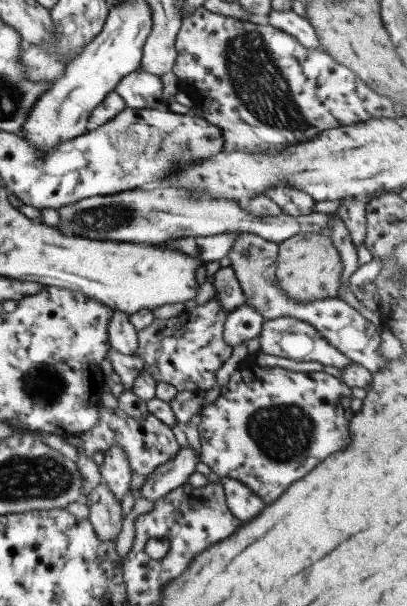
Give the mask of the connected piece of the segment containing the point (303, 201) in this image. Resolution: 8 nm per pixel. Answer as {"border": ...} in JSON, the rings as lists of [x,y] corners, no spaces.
{"border":[[[276,184],[274,188],[268,186],[263,196],[277,203],[284,213],[291,216],[305,216],[316,211],[316,201],[312,196],[292,186],[284,186],[284,184]]]}

